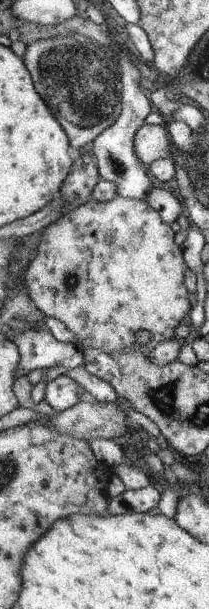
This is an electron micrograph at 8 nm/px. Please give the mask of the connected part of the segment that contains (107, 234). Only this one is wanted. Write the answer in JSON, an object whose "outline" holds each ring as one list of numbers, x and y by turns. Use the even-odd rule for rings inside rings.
{"outline":[[117,196,109,201,98,202,89,197,81,205,75,209,65,212,61,217,47,225,38,233,38,241,35,247,35,253,27,263,27,269,24,273,24,285,26,286,26,294,32,305,37,308,44,316,54,317,59,320,71,333,79,347,93,347,104,352,123,352,126,348,131,348,135,339,133,335,137,331,147,331,150,333,150,340,146,344,138,345,138,350,144,354,148,354,158,343,165,340,173,339,173,330,175,327,186,321,188,311,191,308,187,301,187,290,183,286,183,270,186,265,182,259,182,248,175,243,175,234,171,230,169,224,163,223,159,213,145,200,136,200,133,198,124,198]]}

